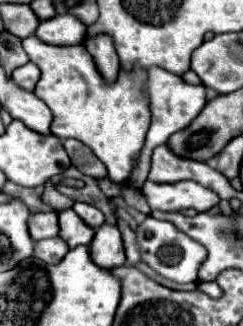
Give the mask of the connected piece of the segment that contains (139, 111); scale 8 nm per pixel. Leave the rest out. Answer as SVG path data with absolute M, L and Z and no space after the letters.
M29 36L23 40L23 46L29 60L41 70L41 78L33 92L41 96L53 112L51 134L83 142L103 162L107 176L113 182L127 182L151 124L147 70L135 66L127 72L121 68L117 80L107 82L83 44L55 46L39 40L37 36Z

